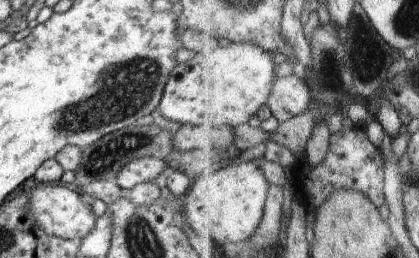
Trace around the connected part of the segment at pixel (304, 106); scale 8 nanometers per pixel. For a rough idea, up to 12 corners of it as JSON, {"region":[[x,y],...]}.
{"region":[[294,74],[280,77],[268,101],[286,122],[311,108],[312,88]]}

